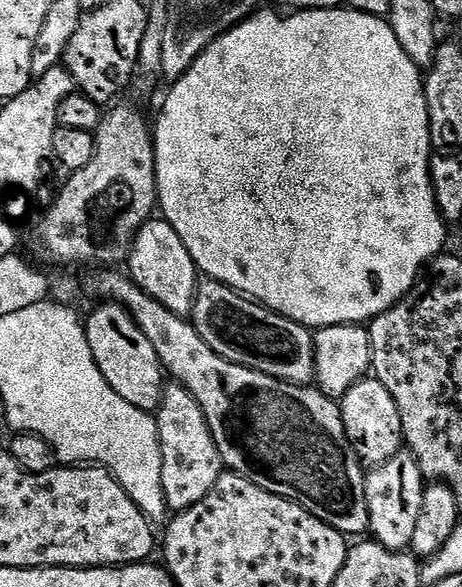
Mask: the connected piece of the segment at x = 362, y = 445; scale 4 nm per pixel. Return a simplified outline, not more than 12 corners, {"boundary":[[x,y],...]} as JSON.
{"boundary":[[374,379],[338,402],[360,465],[404,448],[401,411]]}

